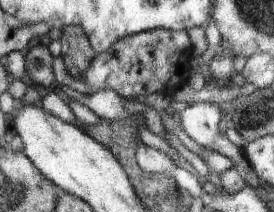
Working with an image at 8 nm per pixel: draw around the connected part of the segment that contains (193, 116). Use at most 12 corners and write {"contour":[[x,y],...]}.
{"contour":[[190,103],[180,113],[184,132],[200,146],[228,156],[246,179],[242,149],[219,132],[216,103]]}

